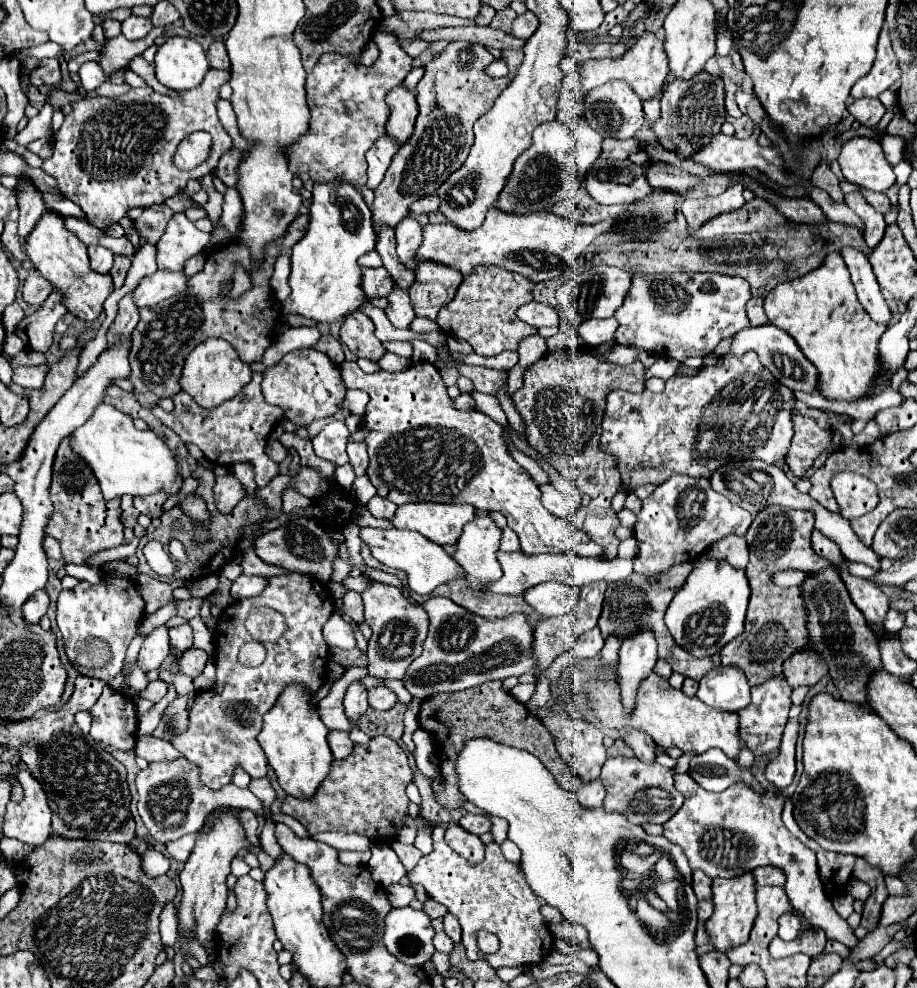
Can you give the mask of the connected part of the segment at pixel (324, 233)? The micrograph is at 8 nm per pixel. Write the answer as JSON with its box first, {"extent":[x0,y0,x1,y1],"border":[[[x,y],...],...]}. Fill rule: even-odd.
{"extent":[283,180,377,322],"border":[[[343,180],[315,184],[307,232],[293,246],[289,276],[289,286],[293,292],[283,308],[317,322],[335,322],[357,310],[365,300],[365,294],[361,292],[361,268],[357,266],[357,260],[371,252],[375,242],[377,234],[373,232],[371,212],[359,188]]]}

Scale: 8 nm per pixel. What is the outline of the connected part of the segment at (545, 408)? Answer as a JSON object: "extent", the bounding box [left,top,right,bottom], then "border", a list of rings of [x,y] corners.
{"extent":[511,342,645,560],"border":[[[605,342],[595,348],[547,352],[525,370],[523,386],[511,394],[513,402],[517,404],[517,412],[521,412],[527,424],[529,444],[567,480],[577,484],[581,492],[593,498],[585,508],[583,530],[595,544],[603,548],[601,556],[605,560],[617,558],[619,538],[615,532],[621,526],[617,512],[611,508],[611,498],[621,486],[617,458],[603,452],[599,446],[605,398],[613,390],[643,392],[645,388],[643,364],[639,360],[625,366],[601,360],[601,356],[607,354],[613,346],[615,342]]]}

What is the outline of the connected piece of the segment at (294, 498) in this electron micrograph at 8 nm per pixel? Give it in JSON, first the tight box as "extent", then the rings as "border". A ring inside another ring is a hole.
{"extent":[282,487,311,514],"border":[[[289,487],[283,491],[282,510],[285,514],[289,514],[296,508],[307,507],[311,504],[311,500],[299,494],[293,488]]]}

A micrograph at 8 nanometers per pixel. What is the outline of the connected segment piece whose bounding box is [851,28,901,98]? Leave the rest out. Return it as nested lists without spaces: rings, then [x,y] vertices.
[[[883,28],[879,42],[877,42],[877,58],[875,64],[871,68],[871,72],[861,78],[853,88],[851,88],[851,96],[853,98],[875,98],[879,96],[883,90],[887,90],[895,80],[901,78],[901,68],[899,68],[899,60],[891,48],[891,38],[889,38],[889,30]]]

